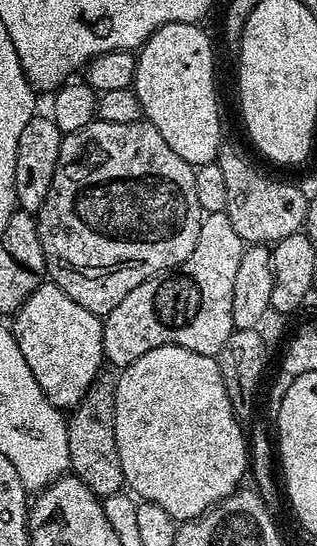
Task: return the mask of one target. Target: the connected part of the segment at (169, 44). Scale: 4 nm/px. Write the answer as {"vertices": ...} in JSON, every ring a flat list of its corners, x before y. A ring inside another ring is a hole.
{"vertices":[[169,22,153,34,137,51,136,72,132,89,142,105,145,121,151,122,168,140,168,148,176,152,195,168,215,161,224,145,222,139,222,114,218,111,218,90,214,87,214,46,201,30,201,25,192,22]]}

